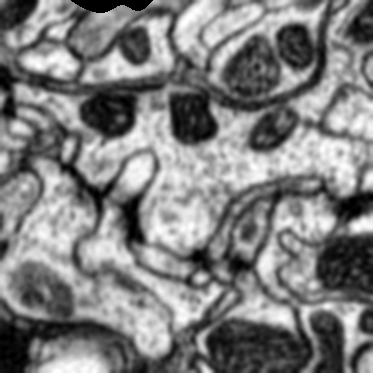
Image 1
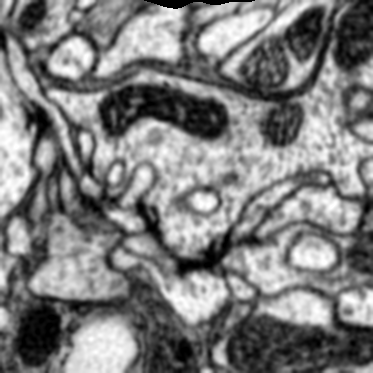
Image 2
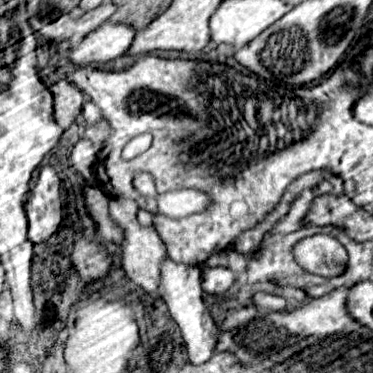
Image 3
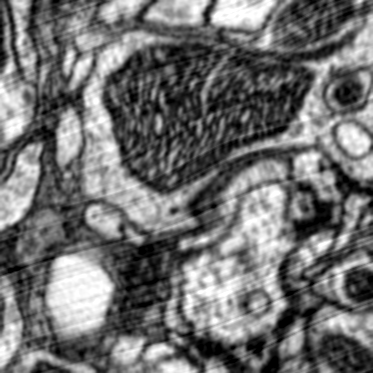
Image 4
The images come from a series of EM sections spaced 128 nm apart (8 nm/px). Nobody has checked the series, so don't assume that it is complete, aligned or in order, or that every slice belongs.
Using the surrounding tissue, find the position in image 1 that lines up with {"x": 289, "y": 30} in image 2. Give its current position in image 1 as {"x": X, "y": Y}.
{"x": 284, "y": 29}

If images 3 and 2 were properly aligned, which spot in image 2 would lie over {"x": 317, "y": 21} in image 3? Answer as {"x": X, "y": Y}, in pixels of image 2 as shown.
{"x": 300, "y": 19}

